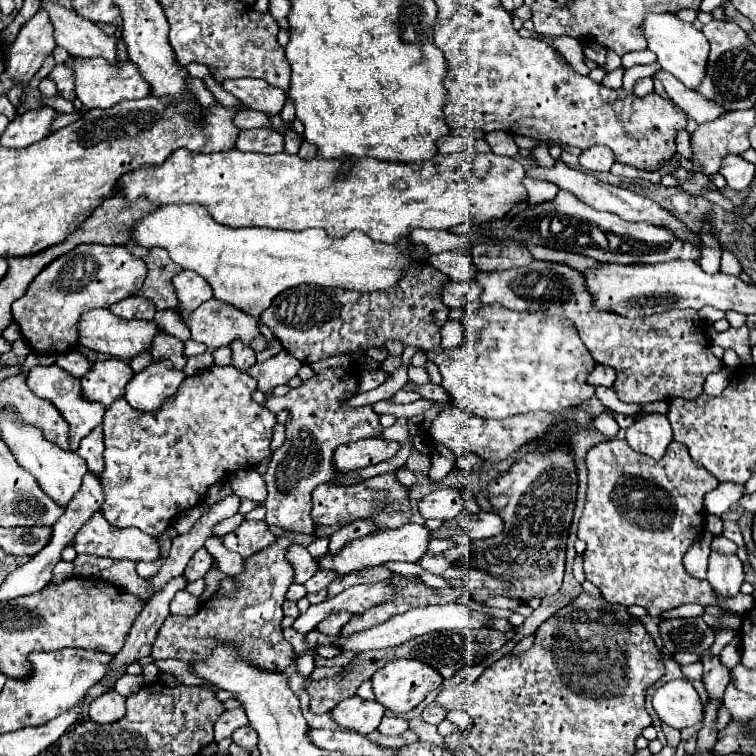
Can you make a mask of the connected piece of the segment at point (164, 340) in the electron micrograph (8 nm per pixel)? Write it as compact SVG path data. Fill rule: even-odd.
M162 333L162 337L158 337L158 341L154 341L154 351L150 353L154 361L162 361L162 359L170 359L174 369L182 371L186 365L186 357L184 357L184 343L168 333Z

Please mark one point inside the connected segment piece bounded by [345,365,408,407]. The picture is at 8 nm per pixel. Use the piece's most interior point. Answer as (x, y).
(395, 382)

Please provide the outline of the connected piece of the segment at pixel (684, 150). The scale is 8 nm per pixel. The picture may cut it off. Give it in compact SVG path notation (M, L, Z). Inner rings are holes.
M680 129L678 135L676 135L676 147L678 147L678 153L686 159L690 159L690 135L686 129Z

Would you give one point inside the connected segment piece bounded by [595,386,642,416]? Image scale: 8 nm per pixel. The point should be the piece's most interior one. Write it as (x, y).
(608, 397)

